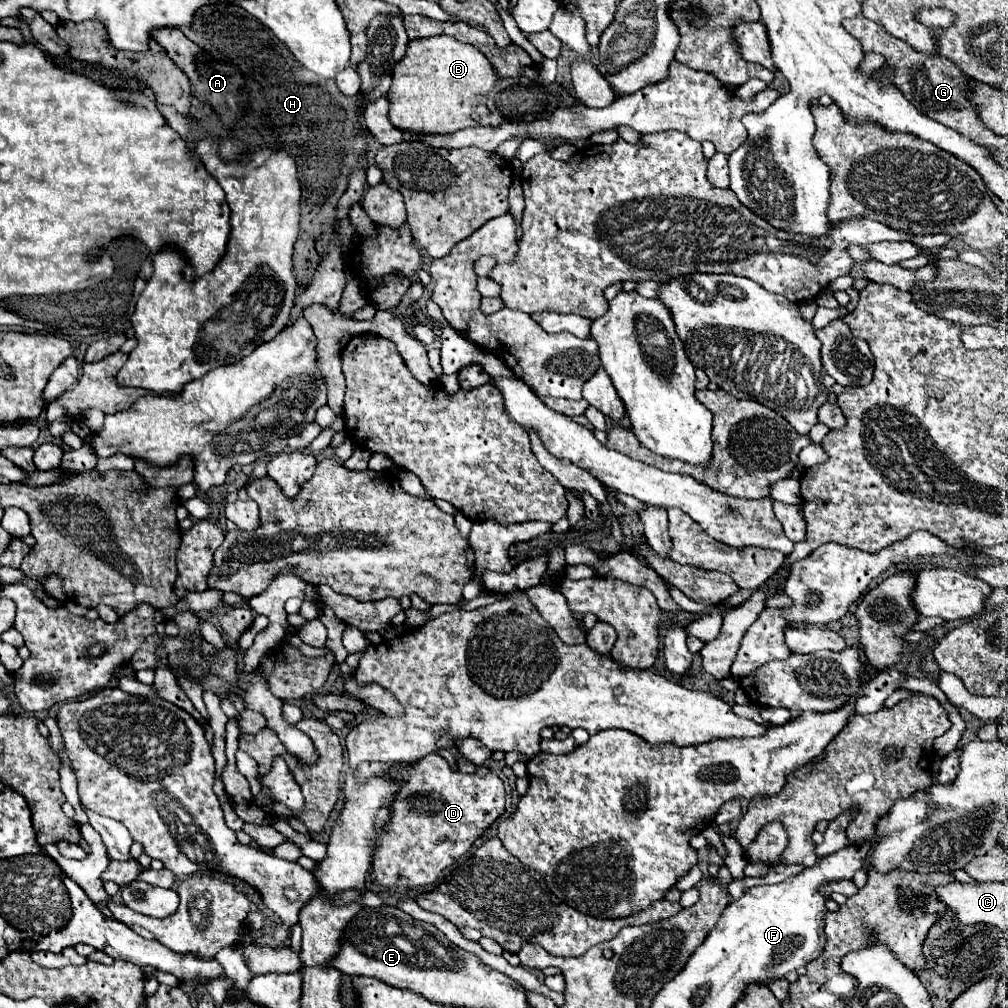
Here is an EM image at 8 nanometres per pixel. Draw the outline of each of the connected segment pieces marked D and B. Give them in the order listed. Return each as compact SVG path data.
M440 754L424 756L412 764L378 764L378 762L362 762L354 770L356 780L368 782L376 776L390 776L390 780L396 780L400 790L394 796L394 802L390 806L390 822L386 824L384 832L376 840L374 850L374 876L378 884L382 886L404 886L404 888L426 888L436 882L440 872L450 866L456 858L466 854L474 840L482 836L488 826L502 816L504 812L504 784L494 774L488 772L486 776L478 774L462 774L458 770L452 770L450 764Z
M452 36L418 38L408 44L406 56L394 66L394 80L390 86L390 120L400 130L414 132L456 132L464 126L500 126L502 122L532 122L548 120L560 106L560 94L542 82L530 80L526 76L502 78L494 72L492 64L478 52L478 48L458 42Z

